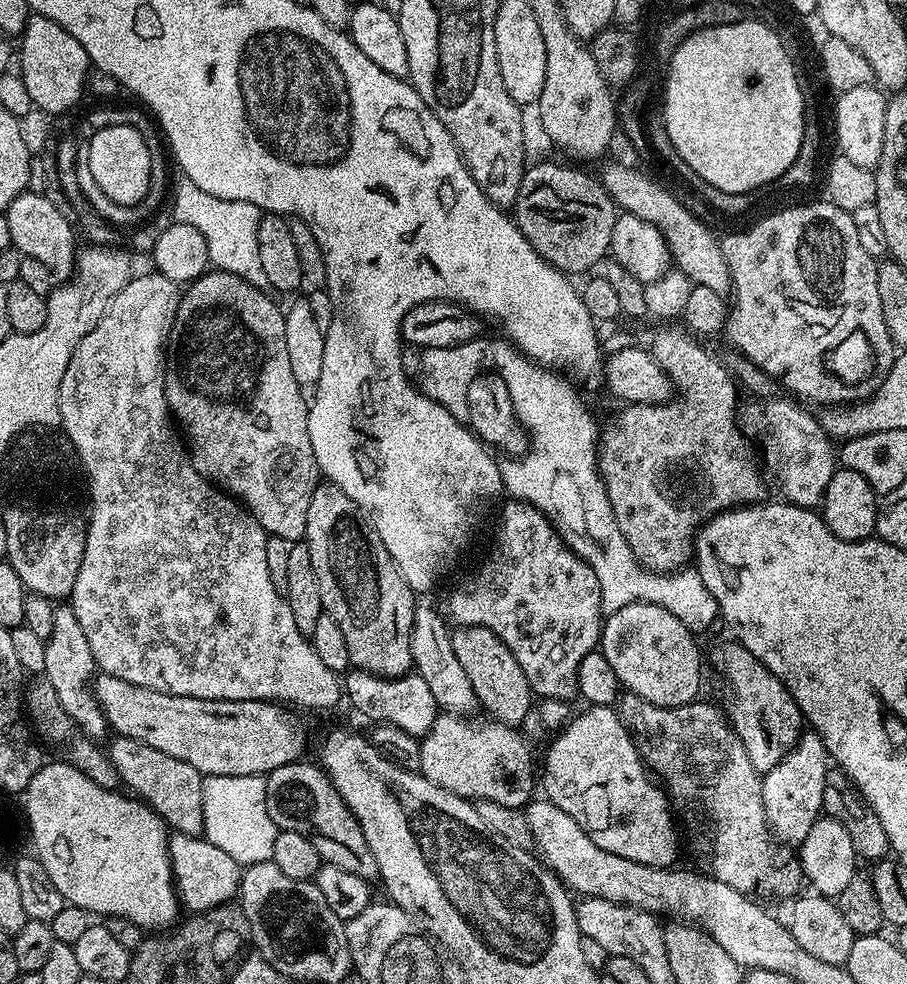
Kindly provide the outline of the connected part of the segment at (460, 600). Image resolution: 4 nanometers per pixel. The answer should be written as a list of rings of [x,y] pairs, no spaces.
[[[518,499],[507,502],[500,512],[500,525],[488,552],[488,561],[445,598],[442,612],[453,625],[494,630],[510,646],[510,654],[518,658],[518,666],[522,666],[522,674],[526,674],[526,682],[530,682],[537,697],[571,701],[577,695],[578,666],[582,666],[586,654],[597,651],[600,642],[602,613],[598,578],[594,578],[594,570],[590,570],[587,562],[564,544],[563,535],[543,512]]]

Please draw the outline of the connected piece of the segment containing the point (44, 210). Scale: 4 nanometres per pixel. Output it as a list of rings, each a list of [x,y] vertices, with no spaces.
[[[26,190],[3,213],[7,224],[10,225],[10,238],[12,247],[20,253],[21,257],[29,256],[38,262],[43,262],[50,270],[53,281],[64,282],[71,277],[76,270],[76,236],[74,224],[67,215],[60,213],[60,208],[48,196],[40,192]]]

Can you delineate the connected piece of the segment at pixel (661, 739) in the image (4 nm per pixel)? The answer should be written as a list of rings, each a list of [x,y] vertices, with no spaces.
[[[625,691],[619,697],[618,711],[621,722],[628,727],[636,741],[636,749],[640,751],[644,767],[662,785],[672,805],[686,841],[686,852],[688,848],[689,854],[696,859],[695,867],[705,876],[726,882],[726,886],[734,886],[734,890],[745,894],[795,897],[801,891],[804,872],[800,869],[799,859],[781,847],[768,828],[760,794],[761,773],[750,766],[746,749],[725,715],[722,712],[720,714],[712,704],[700,703],[659,708]]]

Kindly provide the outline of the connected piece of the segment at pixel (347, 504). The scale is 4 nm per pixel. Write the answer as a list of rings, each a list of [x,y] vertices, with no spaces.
[[[321,482],[317,484],[314,490],[314,498],[310,498],[310,510],[306,510],[306,530],[308,531],[306,543],[310,550],[310,558],[314,562],[314,574],[318,574],[318,590],[322,590],[322,606],[325,613],[332,616],[334,622],[338,622],[342,635],[346,637],[346,650],[350,650],[352,668],[362,672],[372,672],[375,676],[409,675],[413,671],[410,634],[414,626],[414,614],[416,613],[418,600],[410,590],[410,586],[406,586],[406,578],[402,578],[402,574],[398,570],[394,558],[390,558],[386,546],[382,546],[382,538],[378,538],[378,534],[372,529],[372,524],[368,520],[368,517],[364,515],[364,511],[357,506],[354,498],[348,497],[337,484]]]

